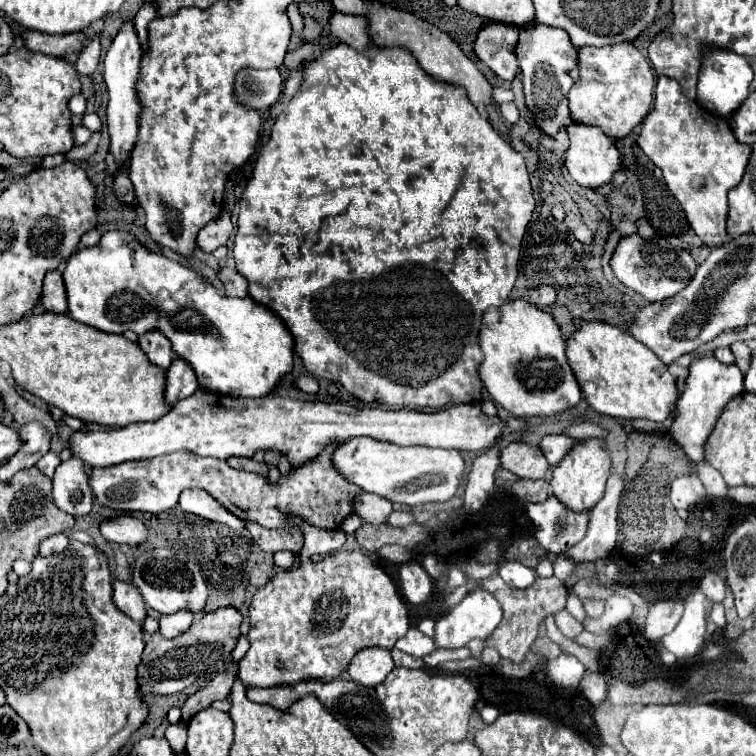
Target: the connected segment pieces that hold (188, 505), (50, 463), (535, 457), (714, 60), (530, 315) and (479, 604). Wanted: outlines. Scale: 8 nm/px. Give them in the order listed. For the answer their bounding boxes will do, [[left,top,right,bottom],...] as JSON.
[[180,489,244,529],[36,453,60,477],[500,441,550,479],[698,51,752,117],[478,299,580,417],[436,587,502,649]]

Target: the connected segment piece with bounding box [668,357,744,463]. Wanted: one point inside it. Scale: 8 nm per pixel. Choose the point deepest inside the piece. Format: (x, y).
(711, 384)

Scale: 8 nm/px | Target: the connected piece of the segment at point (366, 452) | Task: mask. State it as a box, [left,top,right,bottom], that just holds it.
[334,437,464,505]

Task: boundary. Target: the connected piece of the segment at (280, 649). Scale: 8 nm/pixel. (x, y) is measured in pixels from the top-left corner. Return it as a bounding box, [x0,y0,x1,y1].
[238,551,410,687]

